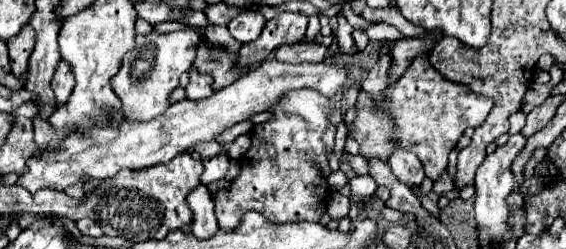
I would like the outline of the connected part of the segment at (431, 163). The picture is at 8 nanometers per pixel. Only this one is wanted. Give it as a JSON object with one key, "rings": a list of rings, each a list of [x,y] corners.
{"rings":[[[419,55],[413,59],[413,63],[407,67],[403,77],[399,81],[385,89],[385,99],[381,105],[381,111],[373,111],[371,99],[357,99],[357,119],[353,121],[351,135],[359,141],[361,149],[359,153],[367,157],[381,157],[387,159],[395,145],[413,151],[423,167],[427,177],[433,181],[443,173],[447,167],[447,157],[451,149],[457,145],[459,137],[467,127],[481,125],[489,111],[493,107],[493,101],[489,97],[471,93],[467,85],[459,85],[455,81],[447,81],[431,63],[427,55]]]}

